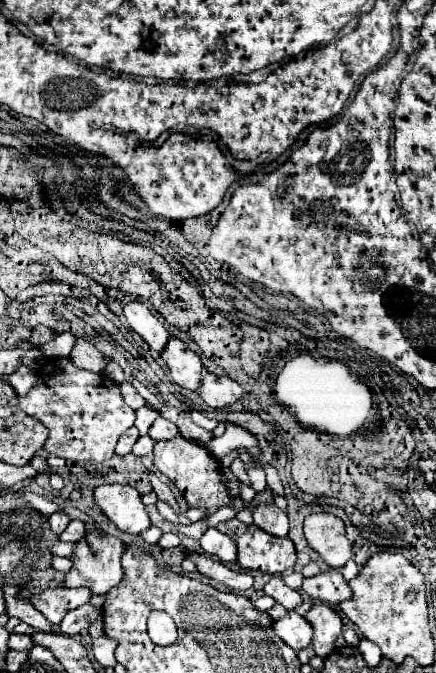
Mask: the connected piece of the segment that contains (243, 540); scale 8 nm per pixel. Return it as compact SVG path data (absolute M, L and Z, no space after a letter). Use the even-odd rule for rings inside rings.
M229 520L219 530L227 530L227 534L237 542L237 564L247 570L261 570L267 574L283 574L293 568L297 560L295 546L289 538L277 538L255 524L241 524L237 520Z

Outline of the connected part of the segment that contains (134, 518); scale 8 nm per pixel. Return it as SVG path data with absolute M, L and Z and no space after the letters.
M107 484L95 488L95 502L105 516L129 534L141 534L151 526L151 518L135 488L123 484Z

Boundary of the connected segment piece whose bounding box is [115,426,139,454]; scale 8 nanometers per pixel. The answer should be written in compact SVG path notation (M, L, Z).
M131 426L131 428L119 438L115 452L117 452L117 454L129 454L131 448L133 448L133 444L137 442L137 438L139 438L139 432L137 432L135 426Z

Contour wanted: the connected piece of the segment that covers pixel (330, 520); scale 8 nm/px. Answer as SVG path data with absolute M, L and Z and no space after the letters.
M309 514L305 518L305 538L331 568L341 568L351 558L351 542L345 536L345 524L335 514Z

